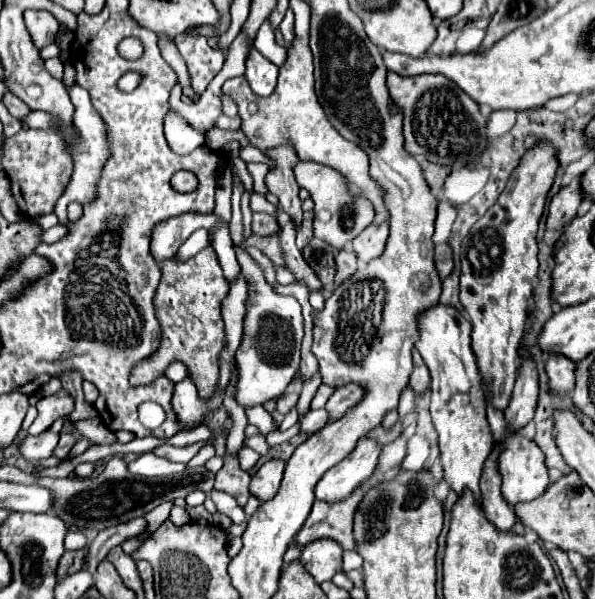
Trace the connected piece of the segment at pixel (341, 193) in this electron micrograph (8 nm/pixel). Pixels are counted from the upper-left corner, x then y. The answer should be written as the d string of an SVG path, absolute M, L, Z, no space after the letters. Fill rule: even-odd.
M298 162L294 166L296 182L300 188L306 188L310 192L310 198L314 200L314 236L326 240L328 244L334 246L334 250L344 248L348 242L352 242L366 226L372 224L374 220L374 206L368 198L364 196L354 196L348 190L346 178L338 172L332 170L330 166L316 164L316 162Z

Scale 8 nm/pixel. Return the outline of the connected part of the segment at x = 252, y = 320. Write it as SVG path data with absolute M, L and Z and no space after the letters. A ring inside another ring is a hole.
M240 246L234 248L240 266L244 268L246 278L252 282L252 298L248 306L248 314L244 320L244 336L242 344L236 352L236 368L238 382L234 400L242 404L242 408L262 406L268 400L274 400L284 394L286 386L294 380L300 364L300 344L304 336L304 320L302 306L294 296L276 294L264 280L258 264L248 256Z

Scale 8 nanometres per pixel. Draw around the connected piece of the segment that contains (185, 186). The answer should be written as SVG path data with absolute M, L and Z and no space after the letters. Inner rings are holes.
M188 170L176 172L172 176L172 188L180 190L180 192L194 192L198 188L198 178L196 178L196 174L192 174Z

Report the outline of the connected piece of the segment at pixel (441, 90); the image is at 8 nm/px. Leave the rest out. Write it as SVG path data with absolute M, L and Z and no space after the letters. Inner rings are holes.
M388 72L388 90L392 102L402 110L404 114L404 138L406 138L406 150L410 154L422 154L426 160L436 164L456 164L456 162L476 162L482 156L482 140L486 130L486 118L478 112L478 104L460 90L452 80L448 80L442 74L424 74L424 76L400 76Z

